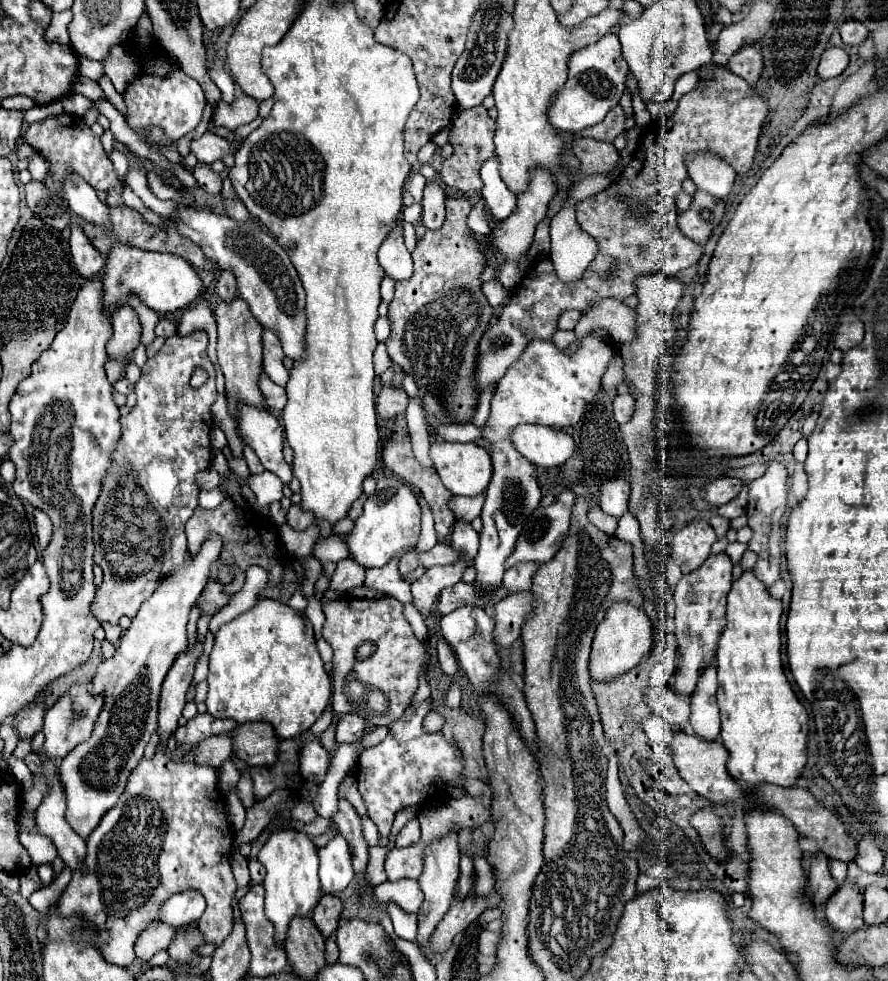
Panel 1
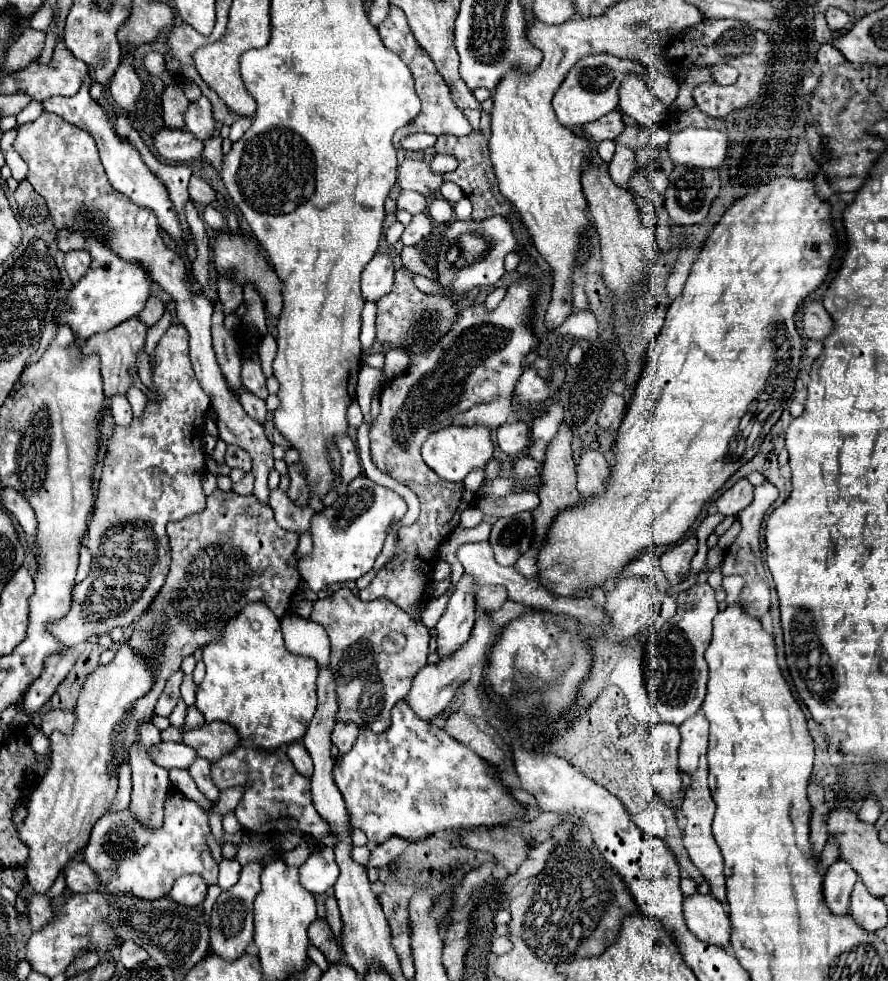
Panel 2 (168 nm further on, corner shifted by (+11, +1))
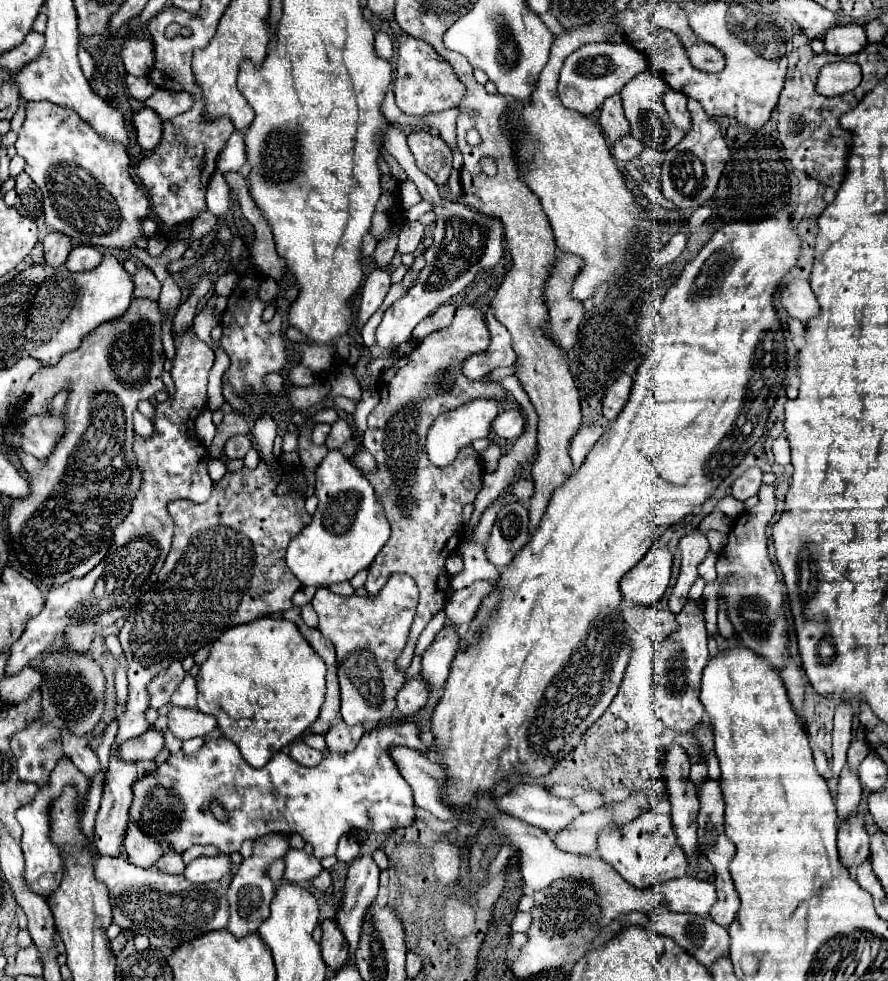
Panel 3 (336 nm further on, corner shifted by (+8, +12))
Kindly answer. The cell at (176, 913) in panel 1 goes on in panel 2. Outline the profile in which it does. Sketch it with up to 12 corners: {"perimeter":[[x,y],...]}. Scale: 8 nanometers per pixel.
{"perimeter":[[181,876],[167,898],[193,908],[205,900],[199,876]]}

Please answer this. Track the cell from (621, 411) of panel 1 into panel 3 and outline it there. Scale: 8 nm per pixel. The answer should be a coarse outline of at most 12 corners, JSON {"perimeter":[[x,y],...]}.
{"perimeter":[[630,375],[618,377],[604,399],[604,417],[616,419],[632,389]]}

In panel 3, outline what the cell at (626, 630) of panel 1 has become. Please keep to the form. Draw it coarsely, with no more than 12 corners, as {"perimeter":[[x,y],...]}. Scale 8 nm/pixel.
{"perimeter":[[660,541],[620,581],[624,599],[664,597],[672,553]]}

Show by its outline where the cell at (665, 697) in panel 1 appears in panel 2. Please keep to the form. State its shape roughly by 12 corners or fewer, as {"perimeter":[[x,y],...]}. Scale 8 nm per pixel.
{"perimeter":[[657,722],[649,732],[651,784],[675,808],[683,786],[679,728]]}

